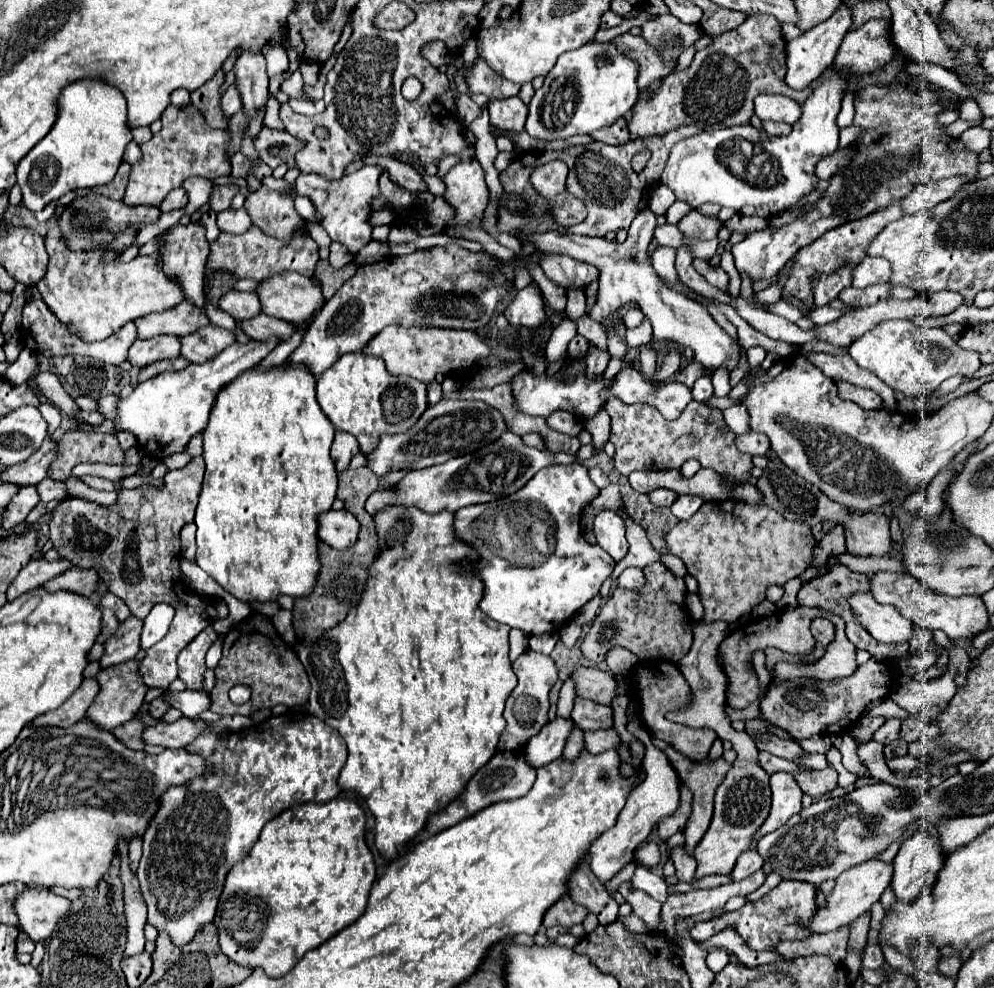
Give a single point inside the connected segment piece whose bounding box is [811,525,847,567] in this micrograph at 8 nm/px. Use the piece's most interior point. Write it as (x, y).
(833, 543)

